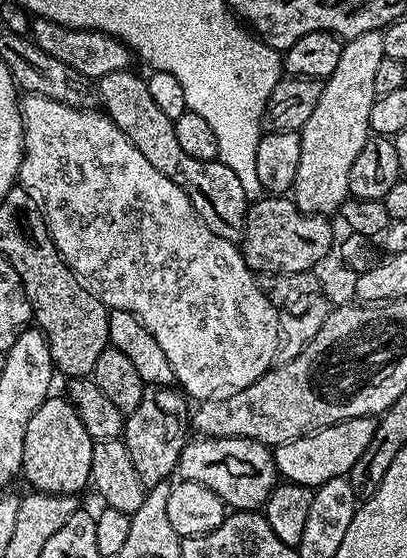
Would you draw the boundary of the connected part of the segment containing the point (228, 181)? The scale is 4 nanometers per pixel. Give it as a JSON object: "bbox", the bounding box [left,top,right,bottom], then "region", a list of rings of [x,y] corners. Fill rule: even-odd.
{"bbox":[97,69,249,241],"region":[[[128,69],[117,73],[105,73],[105,77],[97,80],[97,99],[98,102],[99,99],[103,102],[102,110],[115,122],[117,129],[121,129],[121,133],[125,133],[125,137],[129,137],[129,141],[137,145],[137,149],[141,149],[141,153],[148,159],[149,165],[153,165],[153,169],[165,173],[165,177],[169,177],[173,185],[177,185],[186,193],[201,221],[205,221],[205,225],[209,225],[209,229],[213,229],[217,237],[225,237],[232,241],[242,240],[243,230],[247,224],[249,200],[245,189],[241,189],[241,180],[235,176],[233,169],[229,169],[229,165],[219,162],[218,159],[197,161],[197,157],[189,157],[189,153],[185,153],[185,149],[181,149],[177,141],[175,120],[161,113],[160,107],[153,102],[153,97],[149,94],[146,78],[142,74],[134,75],[133,72],[134,70]]]}

